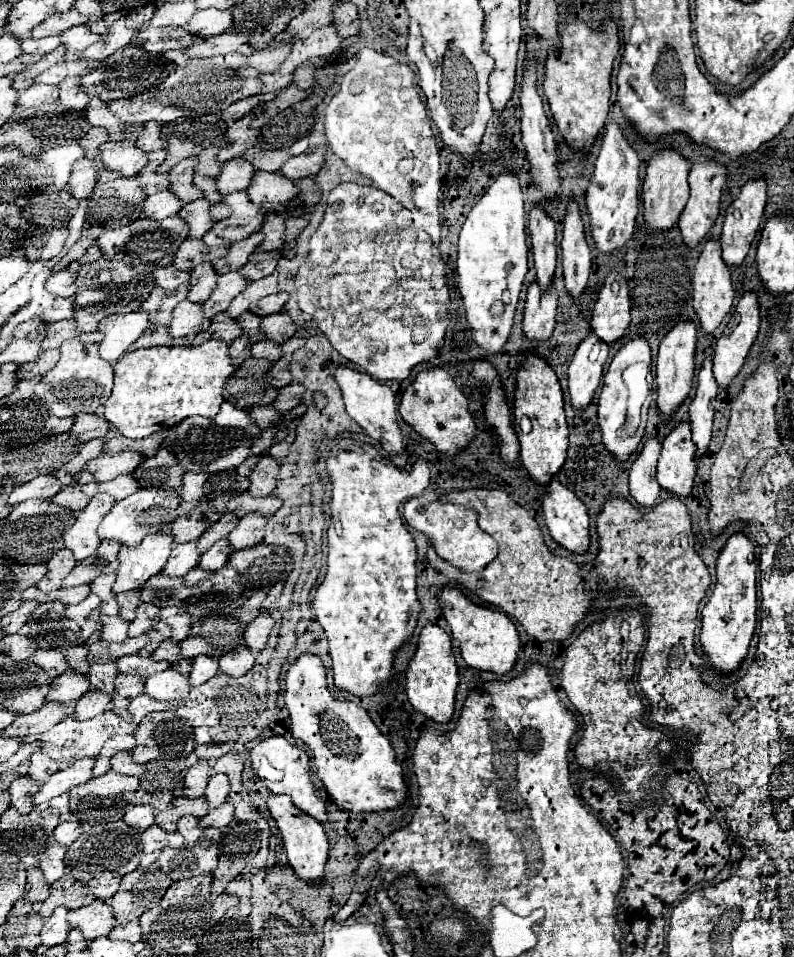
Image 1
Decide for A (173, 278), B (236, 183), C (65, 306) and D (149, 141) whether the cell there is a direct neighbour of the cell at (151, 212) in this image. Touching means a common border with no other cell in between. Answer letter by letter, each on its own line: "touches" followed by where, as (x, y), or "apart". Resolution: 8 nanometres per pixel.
A: apart
B: apart
C: apart
D: apart

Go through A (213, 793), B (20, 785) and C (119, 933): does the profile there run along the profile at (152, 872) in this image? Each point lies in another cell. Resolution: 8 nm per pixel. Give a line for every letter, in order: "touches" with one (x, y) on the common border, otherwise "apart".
A: apart
B: apart
C: touches (127, 922)

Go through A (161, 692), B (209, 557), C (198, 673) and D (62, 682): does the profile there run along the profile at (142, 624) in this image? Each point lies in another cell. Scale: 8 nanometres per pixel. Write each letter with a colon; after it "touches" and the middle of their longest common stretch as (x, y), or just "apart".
A: apart
B: apart
C: apart
D: apart

